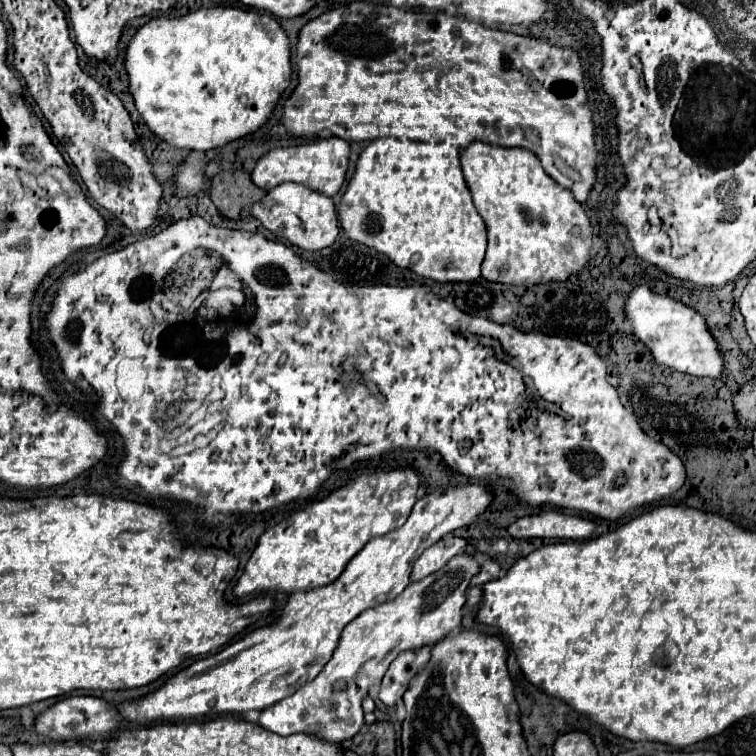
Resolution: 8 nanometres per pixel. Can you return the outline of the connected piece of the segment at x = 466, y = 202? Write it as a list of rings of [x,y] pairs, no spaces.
[[[378,137],[378,141],[372,141],[360,155],[358,159],[358,171],[354,171],[354,177],[342,197],[340,203],[340,225],[346,231],[346,235],[370,249],[376,249],[378,253],[386,255],[392,259],[394,265],[402,267],[402,269],[412,269],[414,273],[418,273],[424,279],[432,279],[438,283],[466,283],[466,281],[474,281],[480,277],[480,265],[484,259],[484,251],[486,251],[486,225],[484,219],[478,215],[474,203],[472,203],[472,195],[468,191],[468,185],[464,181],[462,175],[462,167],[460,162],[460,154],[463,149],[456,149],[450,143],[434,143],[434,141],[412,141],[412,139],[396,139],[396,137]]]

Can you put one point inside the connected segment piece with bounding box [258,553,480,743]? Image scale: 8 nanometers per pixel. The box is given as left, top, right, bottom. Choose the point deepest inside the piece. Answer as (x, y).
(330, 707)

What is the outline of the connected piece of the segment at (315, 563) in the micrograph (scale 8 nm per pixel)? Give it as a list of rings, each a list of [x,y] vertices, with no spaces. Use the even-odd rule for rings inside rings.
[[[414,469],[376,471],[372,475],[360,475],[322,501],[294,511],[286,523],[280,521],[258,539],[258,545],[234,587],[234,595],[244,597],[254,591],[274,589],[296,593],[332,583],[372,537],[386,535],[406,523],[416,503],[418,485],[420,477]]]

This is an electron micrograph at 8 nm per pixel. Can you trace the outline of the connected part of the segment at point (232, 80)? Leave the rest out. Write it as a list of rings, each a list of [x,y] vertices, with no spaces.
[[[234,7],[200,9],[186,17],[156,17],[138,29],[126,49],[126,71],[136,107],[150,131],[174,147],[210,151],[262,129],[290,85],[290,41],[268,13]]]

